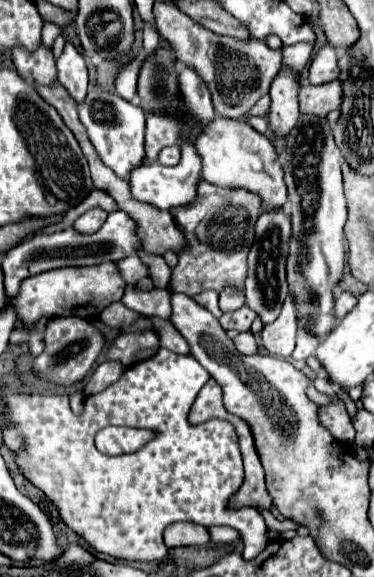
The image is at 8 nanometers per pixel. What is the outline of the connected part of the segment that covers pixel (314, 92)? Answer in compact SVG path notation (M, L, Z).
M334 79L322 85L310 85L304 81L300 89L300 113L328 115L334 109L340 109L342 103L342 81Z

